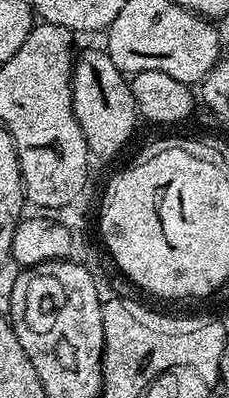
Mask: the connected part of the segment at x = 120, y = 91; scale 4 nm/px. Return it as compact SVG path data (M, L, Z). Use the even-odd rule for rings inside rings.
M105 48L86 49L77 54L74 62L72 103L74 114L84 131L86 145L95 158L114 157L130 141L134 124L139 124L138 108L132 99L127 74L112 63Z

